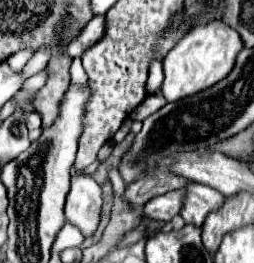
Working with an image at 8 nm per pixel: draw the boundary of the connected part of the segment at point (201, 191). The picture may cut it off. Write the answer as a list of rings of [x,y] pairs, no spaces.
[[[188,183],[184,187],[184,201],[182,201],[180,215],[184,217],[186,223],[200,227],[206,215],[218,209],[222,201],[224,201],[224,195],[220,195],[220,191],[202,183]]]

